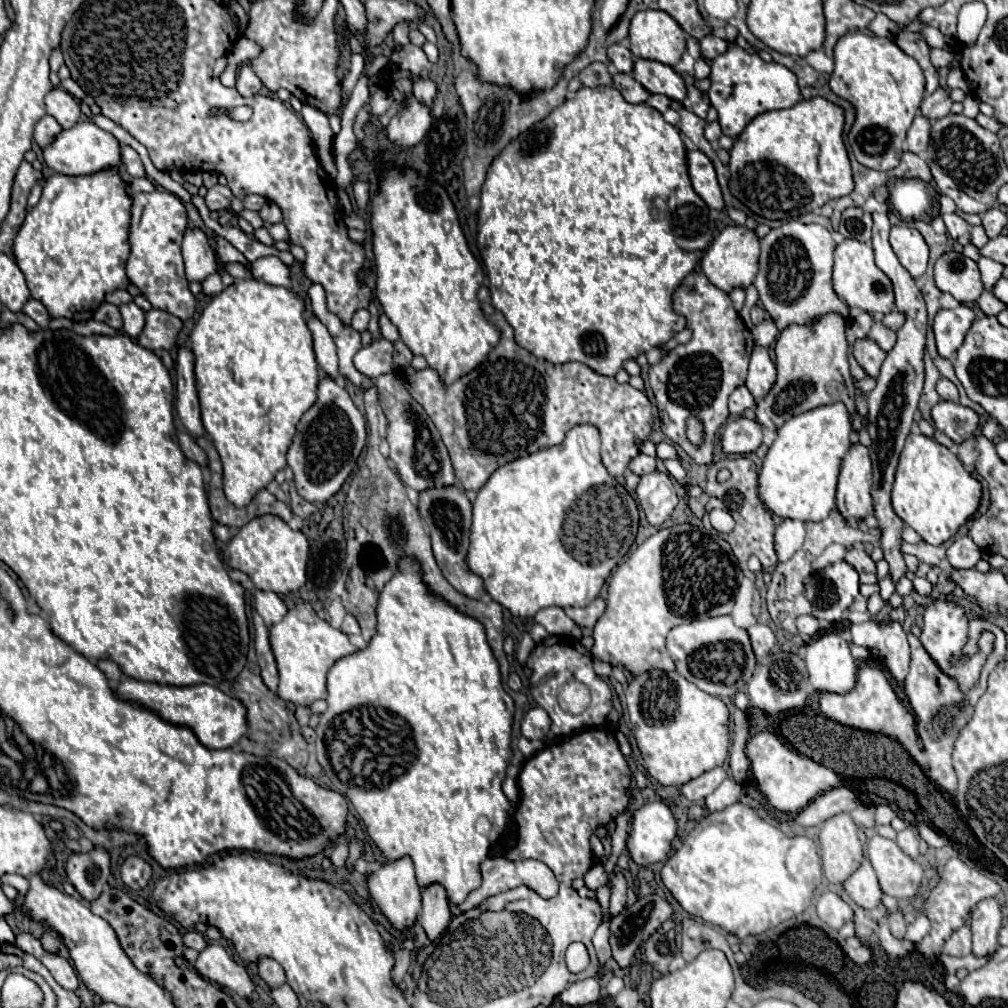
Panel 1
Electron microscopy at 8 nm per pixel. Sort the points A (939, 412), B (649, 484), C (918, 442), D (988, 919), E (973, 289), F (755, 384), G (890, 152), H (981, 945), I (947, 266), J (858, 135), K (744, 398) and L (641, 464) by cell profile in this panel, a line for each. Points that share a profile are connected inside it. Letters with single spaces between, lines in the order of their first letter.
A
B
C
D H
E I
F
G J
K
L

